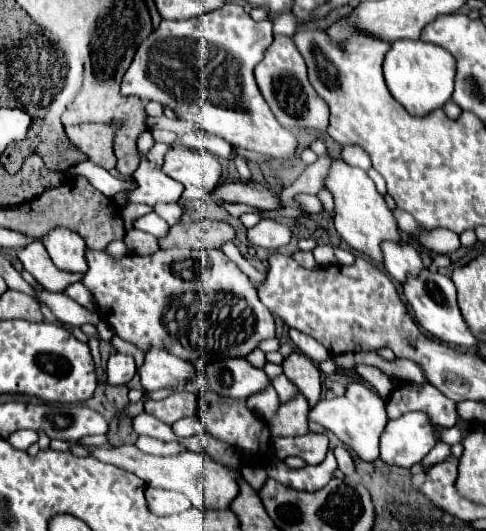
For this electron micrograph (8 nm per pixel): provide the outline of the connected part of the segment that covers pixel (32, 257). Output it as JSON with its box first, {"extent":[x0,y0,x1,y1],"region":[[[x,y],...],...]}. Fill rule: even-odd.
{"extent":[17,241,83,291],"region":[[[33,241],[31,245],[23,247],[17,251],[19,261],[23,263],[23,267],[47,289],[47,291],[63,291],[67,285],[81,281],[83,275],[73,275],[73,273],[65,273],[59,271],[53,261],[49,259],[49,253],[45,251],[45,245],[41,241]]]}

